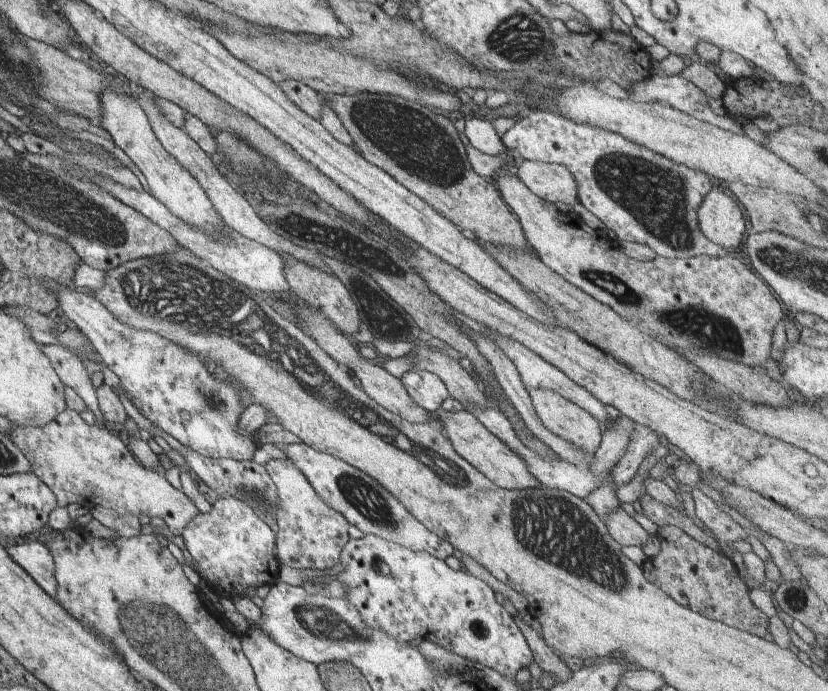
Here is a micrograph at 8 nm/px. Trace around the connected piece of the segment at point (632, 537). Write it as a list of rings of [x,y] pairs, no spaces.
[[[620,506],[604,520],[610,536],[622,546],[641,546],[652,537],[644,528],[630,517]]]

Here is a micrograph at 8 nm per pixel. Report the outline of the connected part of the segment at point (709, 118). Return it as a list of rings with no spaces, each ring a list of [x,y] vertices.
[[[680,75],[653,76],[633,84],[628,91],[634,103],[666,103],[695,119],[728,129],[730,132],[744,134],[742,126],[736,124],[728,115],[716,115],[708,105],[707,96],[696,85]]]

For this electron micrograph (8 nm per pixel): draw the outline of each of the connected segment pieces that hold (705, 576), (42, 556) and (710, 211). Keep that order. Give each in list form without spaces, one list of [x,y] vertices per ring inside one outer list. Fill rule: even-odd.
[[[660,526],[656,536],[661,541],[661,550],[655,557],[648,557],[641,565],[644,576],[658,588],[667,592],[678,604],[699,612],[713,621],[749,632],[757,637],[767,633],[768,618],[750,600],[750,589],[738,574],[738,570],[728,555],[701,544],[675,526]]]
[[[36,539],[26,544],[11,546],[11,557],[21,566],[53,599],[58,601],[59,584],[55,577],[55,560],[47,547]]]
[[[713,188],[704,197],[697,217],[700,230],[708,240],[733,252],[741,246],[746,218],[728,190]]]

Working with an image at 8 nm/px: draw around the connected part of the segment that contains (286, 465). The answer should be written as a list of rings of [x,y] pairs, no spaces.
[[[288,458],[270,460],[265,467],[279,494],[277,518],[279,531],[275,555],[280,566],[291,564],[317,573],[332,568],[340,562],[342,554],[340,550],[350,539],[351,525],[337,510],[325,504],[308,479]]]

